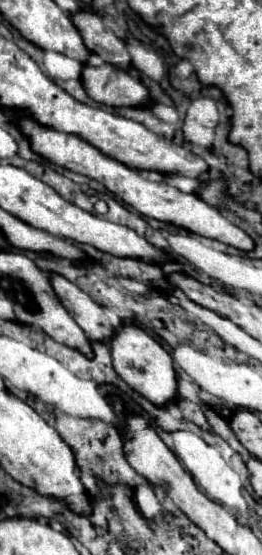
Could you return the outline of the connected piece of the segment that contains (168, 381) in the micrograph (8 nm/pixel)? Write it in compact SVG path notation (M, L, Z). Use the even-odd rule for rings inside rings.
M133 325L133 331L123 331L123 339L121 339L121 333L119 333L119 339L113 345L111 355L113 355L113 369L123 379L123 383L129 389L133 389L135 393L139 393L151 405L165 407L171 399L177 399L177 373L175 363L171 359L171 353L165 351L143 329Z

